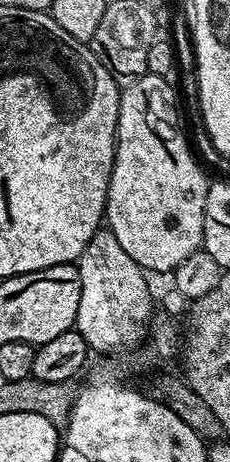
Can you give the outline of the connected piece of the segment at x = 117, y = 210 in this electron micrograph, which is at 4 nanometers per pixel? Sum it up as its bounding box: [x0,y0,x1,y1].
[105,75,209,272]

